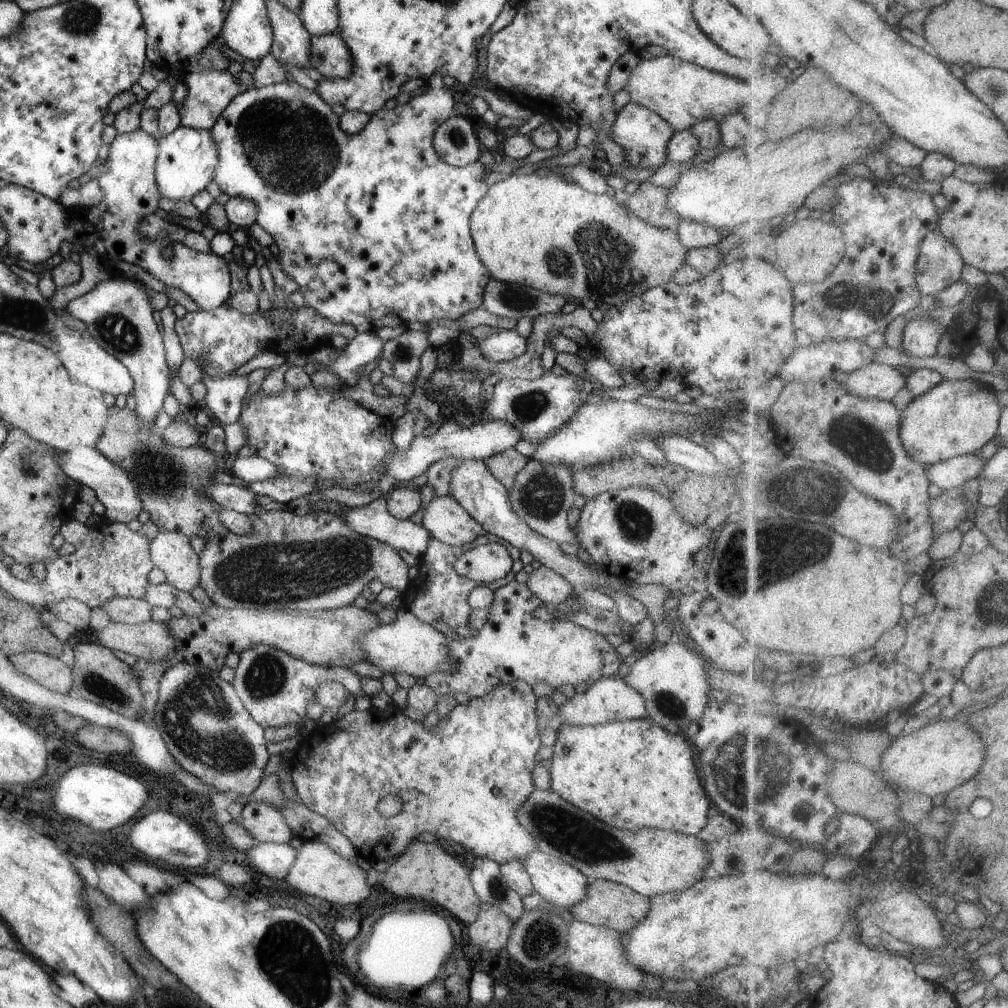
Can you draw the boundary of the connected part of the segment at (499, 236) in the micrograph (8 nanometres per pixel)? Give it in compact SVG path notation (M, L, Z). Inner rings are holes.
M528 174L525 176L517 176L511 175L506 179L494 184L489 187L488 192L486 192L486 196L478 202L476 206L476 210L472 212L470 216L470 234L472 236L472 244L474 244L474 248L476 248L476 254L480 256L480 260L482 260L482 264L486 266L486 270L488 270L488 274L490 274L490 278L492 280L498 280L498 282L504 282L504 284L520 284L520 286L526 286L526 288L532 288L532 290L538 290L544 294L548 295L560 295L564 296L564 298L574 298L574 300L581 300L582 302L592 300L596 303L598 300L600 302L606 303L606 305L615 305L620 306L620 304L624 304L626 300L630 300L632 296L640 296L642 292L646 292L646 290L650 290L650 288L655 288L656 286L666 284L673 280L674 272L676 270L682 268L686 262L686 254L688 250L680 243L680 240L677 239L676 231L670 230L670 228L666 228L666 230L660 230L660 228L656 228L656 226L652 226L652 224L648 224L646 220L642 220L642 218L636 218L636 216L632 216L624 206L620 206L618 202L616 202L615 198L612 197L611 192L607 192L605 194L594 194L592 192L588 192L588 190L584 190L580 184L576 182L568 182L568 180L564 180L562 176L556 174L548 174L548 176L540 176L540 174Z

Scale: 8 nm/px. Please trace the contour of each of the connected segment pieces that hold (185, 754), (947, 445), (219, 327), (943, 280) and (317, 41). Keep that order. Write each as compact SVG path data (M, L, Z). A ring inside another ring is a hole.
M180 662L168 668L160 677L159 699L153 720L168 750L181 768L220 792L232 791L243 797L252 798L252 792L263 779L264 766L270 758L264 739L264 729L243 705L234 685L222 680L219 672L188 662Z
M966 378L962 380L946 380L934 390L915 397L903 411L902 438L912 458L920 460L926 466L946 462L952 458L972 455L980 452L988 442L999 438L1001 419L1004 412L1000 392L990 385Z
M275 254L268 256L265 264L272 272L275 284L275 302L269 310L244 314L224 302L218 308L190 312L176 319L176 334L182 345L184 357L194 358L200 365L204 376L208 378L230 377L236 368L240 368L242 364L246 364L258 355L260 348L277 352L284 357L290 352L300 350L302 354L309 357L312 350L328 346L332 335L338 334L346 339L356 336L357 332L350 324L336 324L328 318L320 318L318 312L314 312L311 308L302 307L290 311L287 307L289 296L292 292L298 291L298 284L282 272ZM202 354L210 354L210 360L204 362Z
M940 230L926 236L919 261L918 284L924 295L937 297L962 281L967 263L960 248Z
M338 34L312 36L310 40L310 66L330 79L352 76L354 58L346 42Z

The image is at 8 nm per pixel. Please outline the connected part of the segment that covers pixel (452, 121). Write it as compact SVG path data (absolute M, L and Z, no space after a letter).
M463 114L450 116L436 128L433 148L443 162L454 167L477 162L483 150L474 134L473 122Z

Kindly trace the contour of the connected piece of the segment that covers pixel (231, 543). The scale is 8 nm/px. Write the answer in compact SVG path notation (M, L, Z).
M258 510L250 516L252 534L238 536L231 531L224 536L204 538L205 547L198 554L199 586L215 605L226 609L260 612L270 610L326 611L352 605L362 596L364 586L378 580L384 587L398 590L400 595L410 583L407 564L398 551L388 544L354 532L344 520L327 512L310 512L298 516L294 512Z

